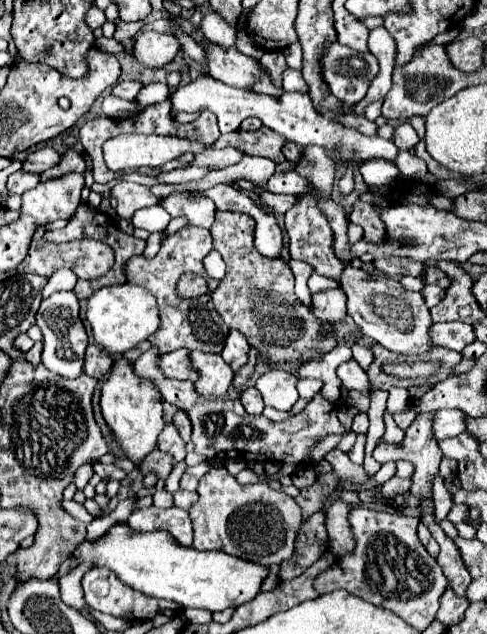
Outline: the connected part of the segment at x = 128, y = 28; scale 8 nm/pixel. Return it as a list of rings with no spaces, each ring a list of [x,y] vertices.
[[[120,21],[120,23],[118,23],[118,31],[116,31],[116,39],[124,43],[128,37],[134,37],[142,27],[144,27],[144,23],[142,23],[142,21],[136,21],[136,23]]]

